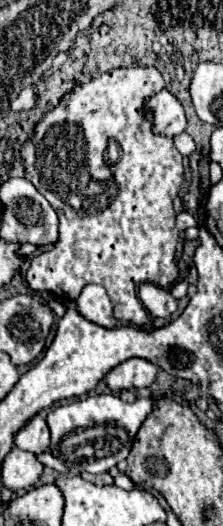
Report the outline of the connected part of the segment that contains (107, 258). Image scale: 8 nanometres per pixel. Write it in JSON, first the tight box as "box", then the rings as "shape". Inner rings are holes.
{"box":[22,67,184,327],"shape":[[[136,67],[136,69],[112,69],[84,85],[78,85],[74,87],[70,93],[66,93],[60,103],[50,111],[46,113],[46,117],[36,125],[34,129],[34,135],[32,139],[28,139],[22,147],[22,159],[24,159],[24,169],[26,169],[26,177],[34,183],[34,187],[50,201],[50,205],[56,209],[58,217],[60,217],[60,239],[58,243],[54,245],[52,251],[48,253],[42,253],[42,255],[36,255],[32,259],[32,265],[26,273],[26,283],[32,291],[48,291],[56,297],[60,297],[62,301],[74,301],[82,287],[88,285],[88,283],[100,283],[110,299],[112,299],[112,305],[114,305],[114,317],[118,323],[128,323],[128,325],[134,325],[134,327],[148,327],[150,325],[150,317],[144,309],[144,305],[140,303],[138,299],[138,287],[142,283],[154,283],[162,289],[170,289],[176,279],[178,279],[178,267],[176,267],[176,261],[174,261],[174,251],[176,251],[176,243],[180,239],[180,231],[176,229],[174,225],[174,209],[172,209],[172,199],[178,195],[178,189],[184,181],[184,165],[182,165],[182,155],[176,151],[174,143],[170,137],[162,137],[162,135],[154,135],[150,131],[150,115],[142,115],[142,105],[144,101],[162,91],[164,89],[164,79],[160,75],[158,69],[154,67]]]}

